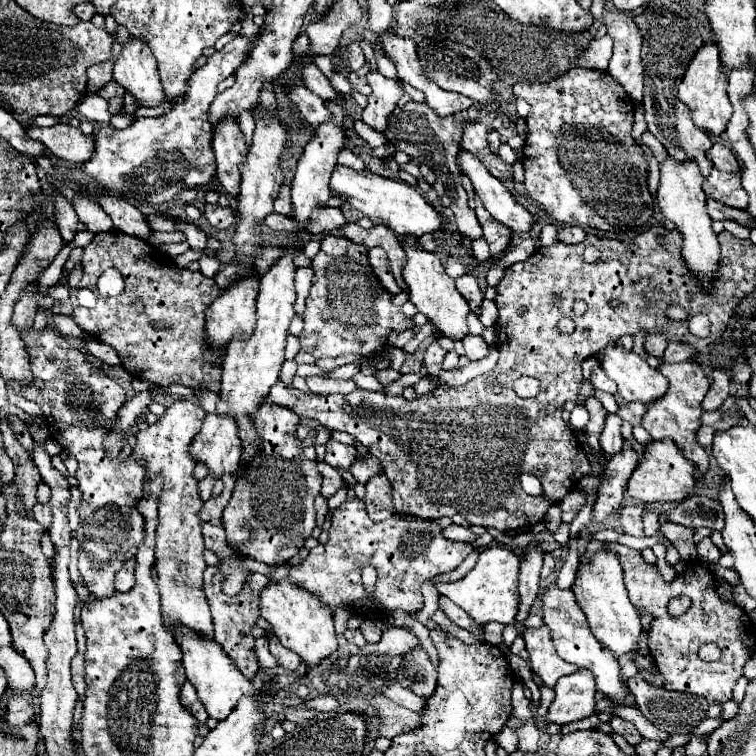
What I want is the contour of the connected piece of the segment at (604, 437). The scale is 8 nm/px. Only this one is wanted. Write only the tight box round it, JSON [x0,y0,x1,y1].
[600,413,622,455]

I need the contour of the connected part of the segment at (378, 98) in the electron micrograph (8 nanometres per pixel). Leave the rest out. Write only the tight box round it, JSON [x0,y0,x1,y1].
[362,69,404,131]

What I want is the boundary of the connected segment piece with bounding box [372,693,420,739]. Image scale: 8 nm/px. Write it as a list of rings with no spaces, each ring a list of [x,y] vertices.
[[[380,693],[374,695],[372,705],[374,705],[376,713],[378,713],[378,735],[380,737],[392,739],[398,733],[402,733],[404,729],[412,729],[412,727],[416,727],[420,723],[418,713],[392,703],[390,699],[386,699]]]

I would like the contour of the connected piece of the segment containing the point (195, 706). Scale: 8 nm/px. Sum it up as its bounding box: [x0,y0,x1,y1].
[180,681,208,723]

